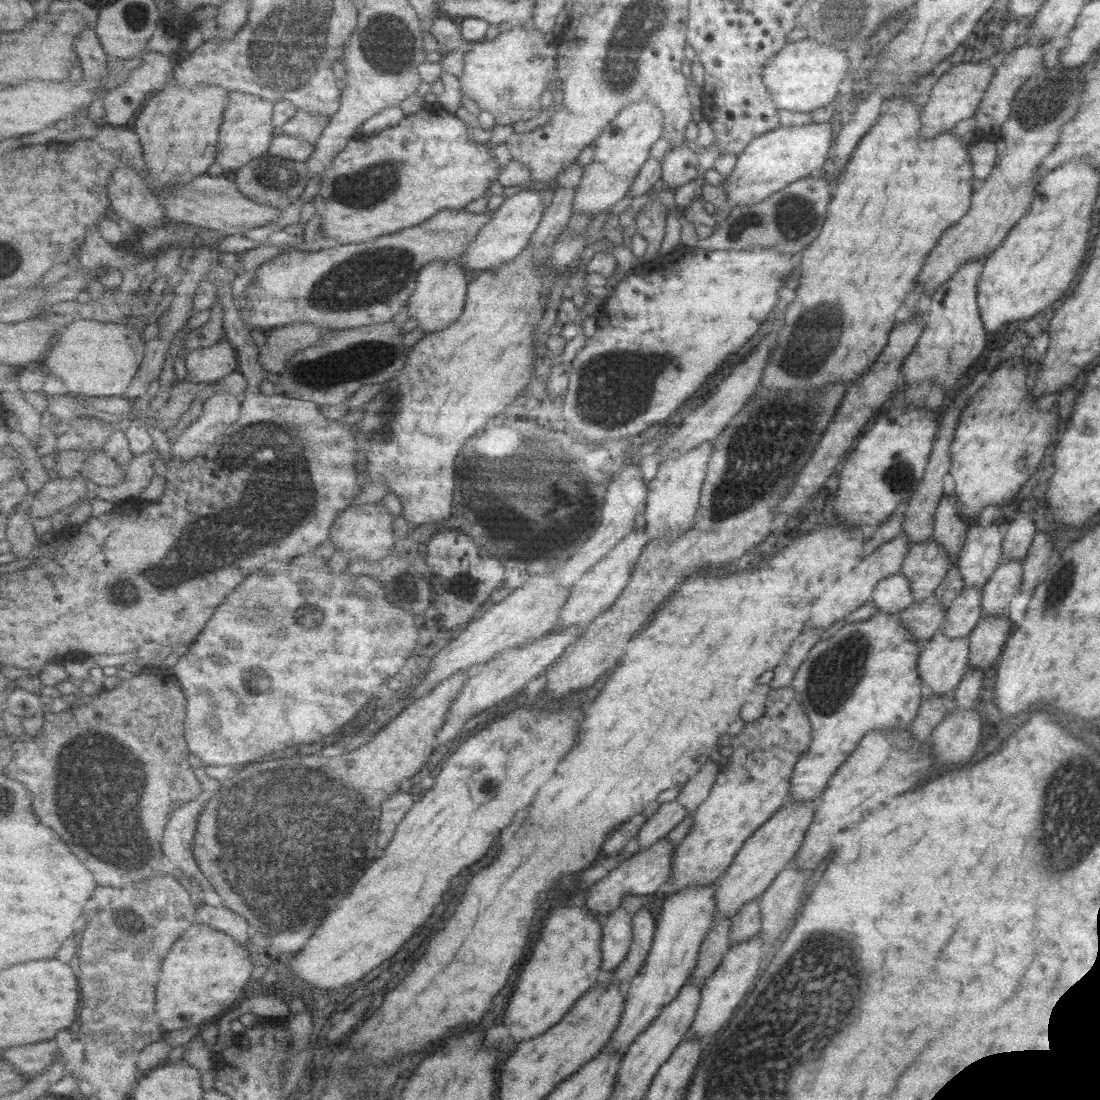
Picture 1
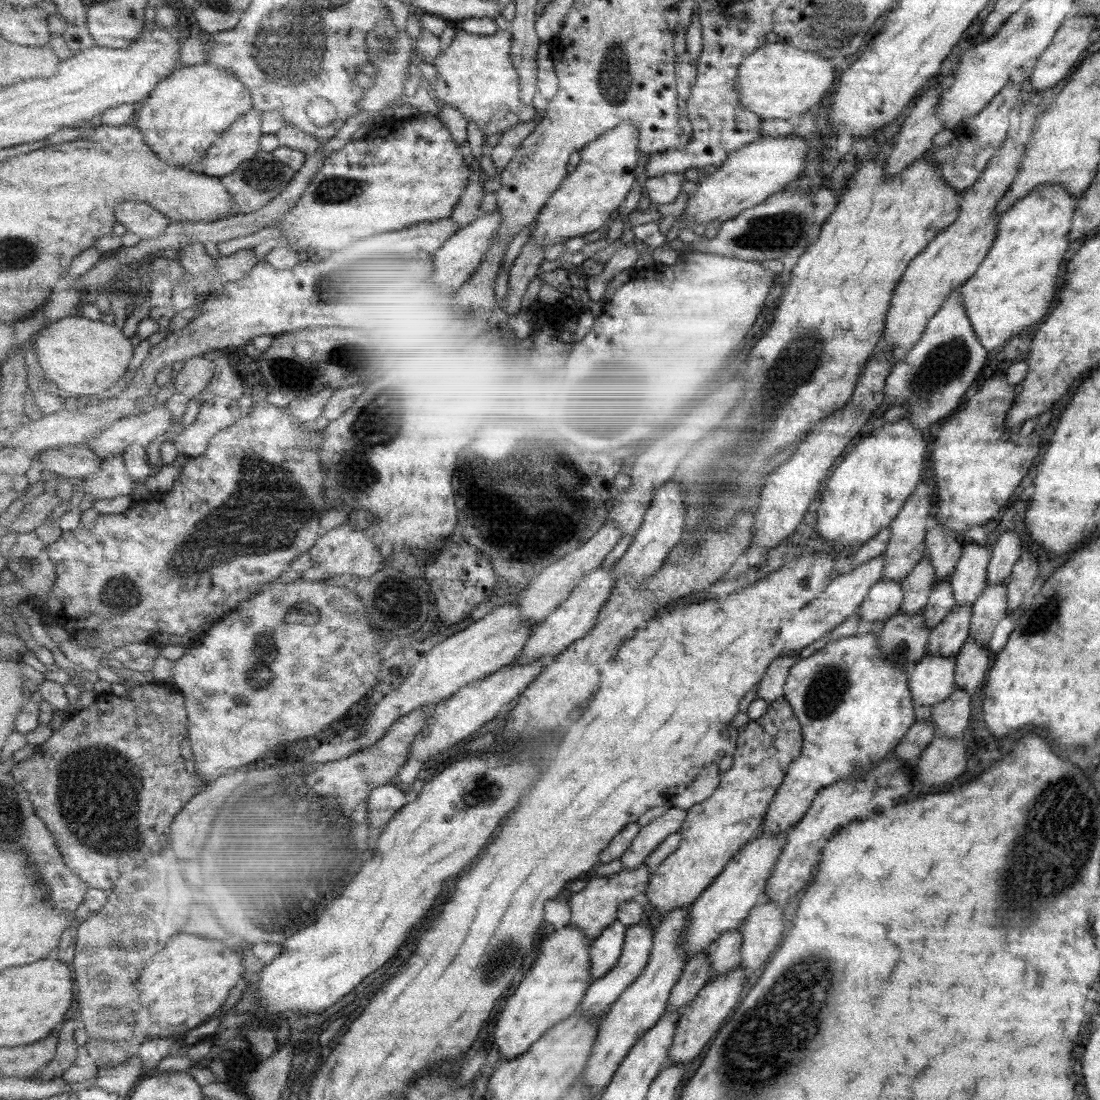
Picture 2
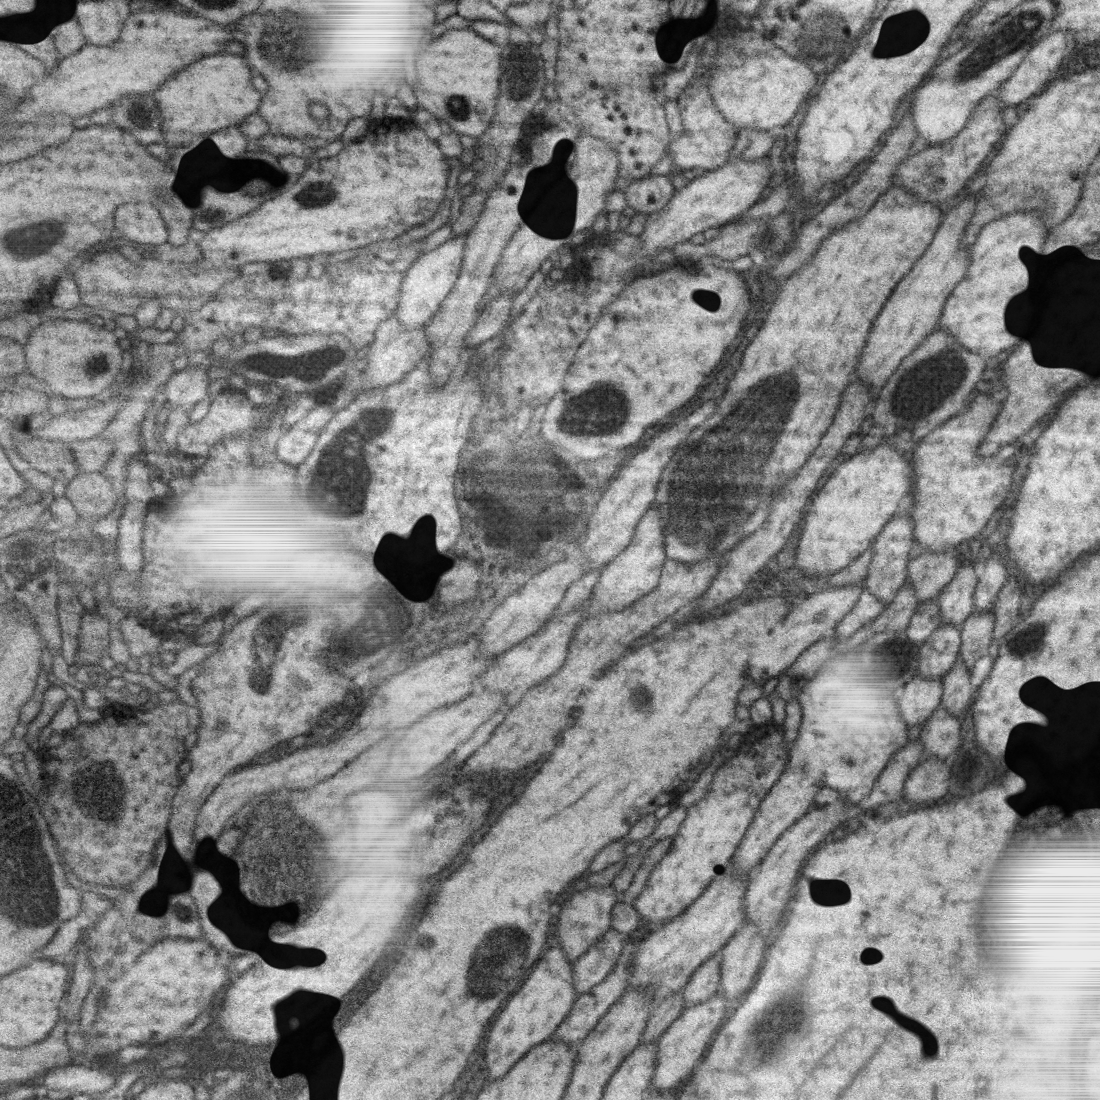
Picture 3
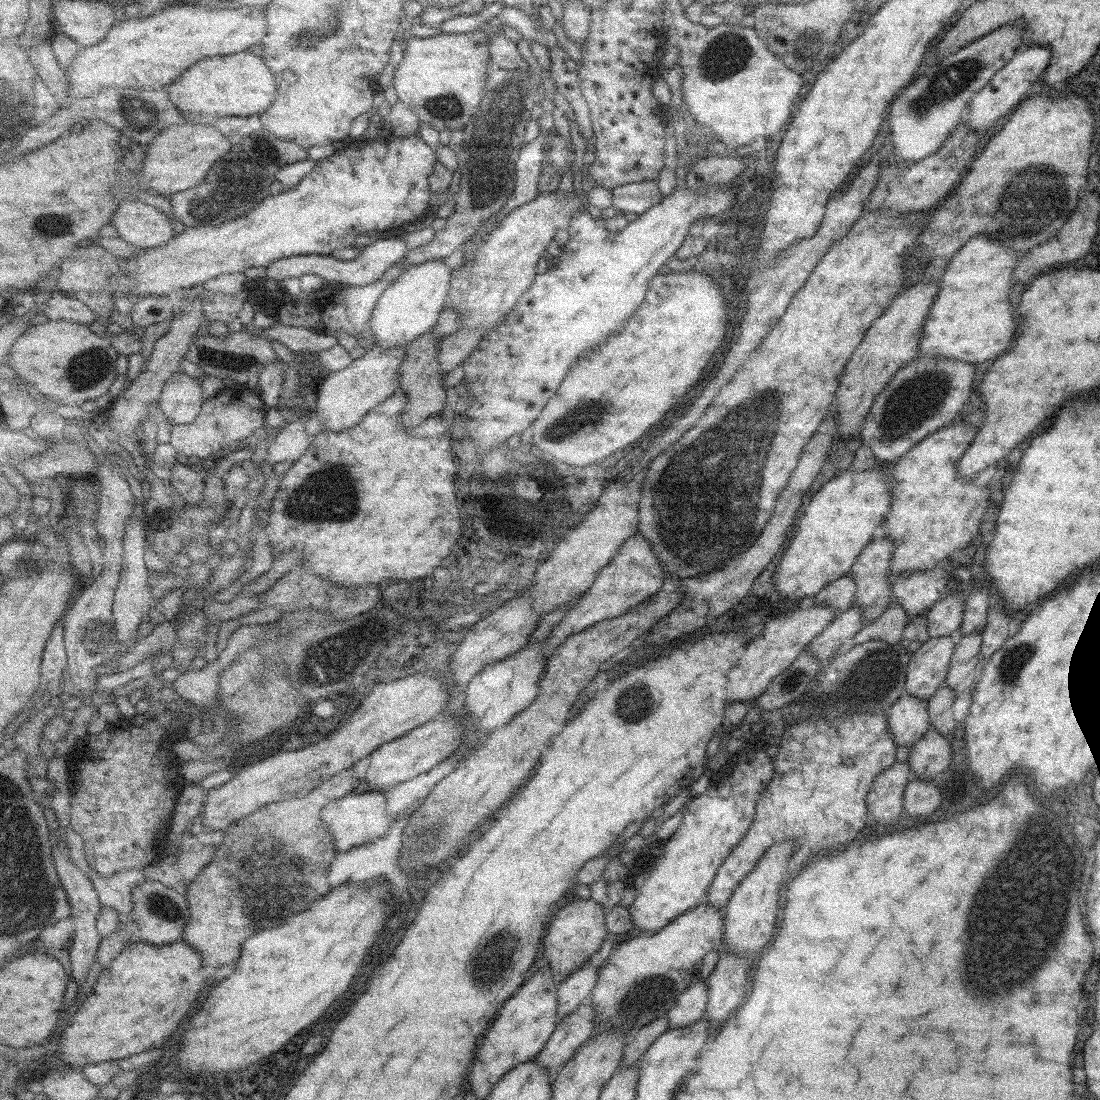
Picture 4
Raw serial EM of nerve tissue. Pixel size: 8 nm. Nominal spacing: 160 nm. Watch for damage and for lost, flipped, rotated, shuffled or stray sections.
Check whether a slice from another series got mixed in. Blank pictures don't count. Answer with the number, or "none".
none

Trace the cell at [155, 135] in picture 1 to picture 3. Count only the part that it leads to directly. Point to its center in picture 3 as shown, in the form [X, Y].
[216, 93]

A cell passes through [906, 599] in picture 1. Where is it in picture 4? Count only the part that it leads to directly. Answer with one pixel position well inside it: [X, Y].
[849, 623]

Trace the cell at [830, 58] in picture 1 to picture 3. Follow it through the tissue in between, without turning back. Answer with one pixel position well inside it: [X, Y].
[757, 86]

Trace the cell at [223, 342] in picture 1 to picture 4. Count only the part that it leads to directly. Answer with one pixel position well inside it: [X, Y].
[182, 400]

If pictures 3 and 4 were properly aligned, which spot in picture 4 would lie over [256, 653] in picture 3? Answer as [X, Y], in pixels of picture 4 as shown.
[256, 653]

